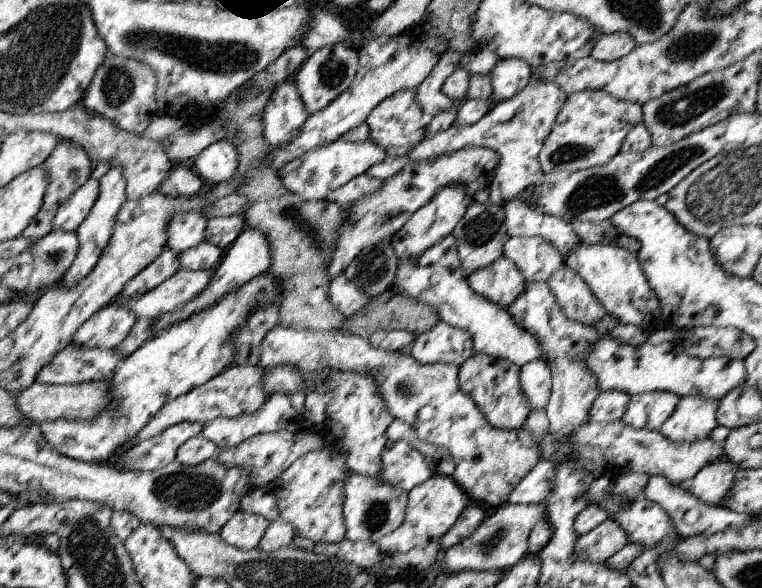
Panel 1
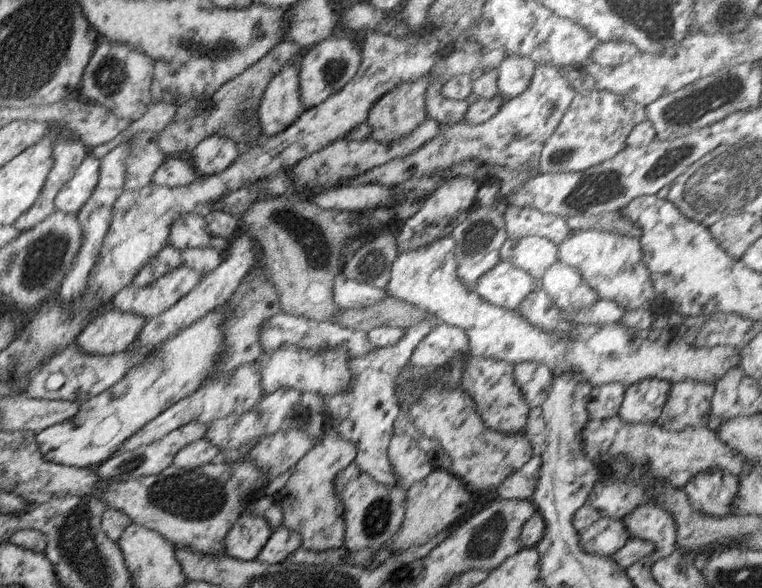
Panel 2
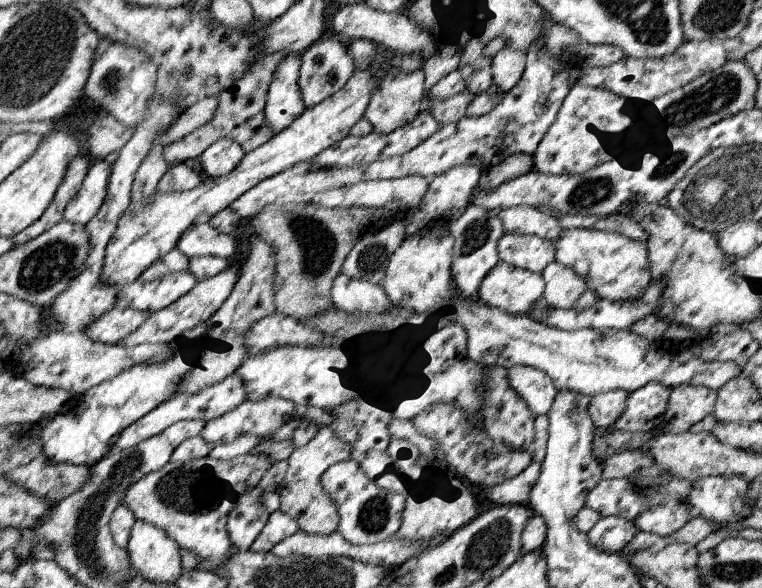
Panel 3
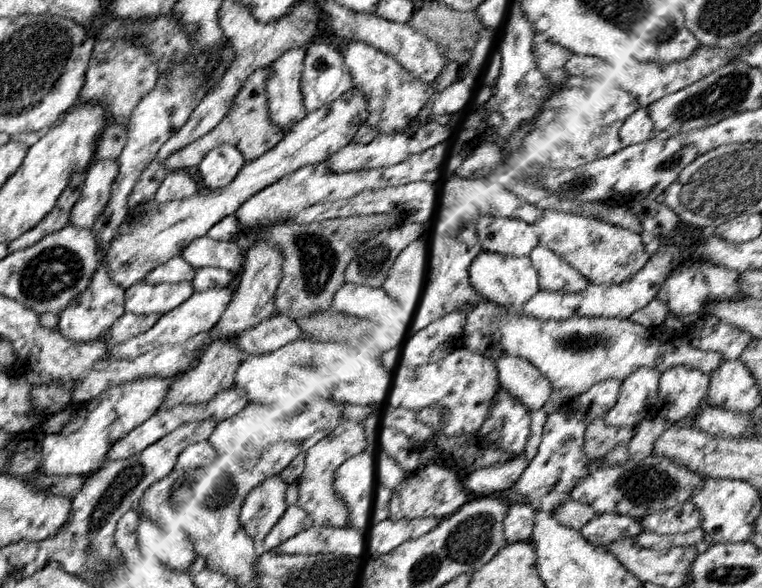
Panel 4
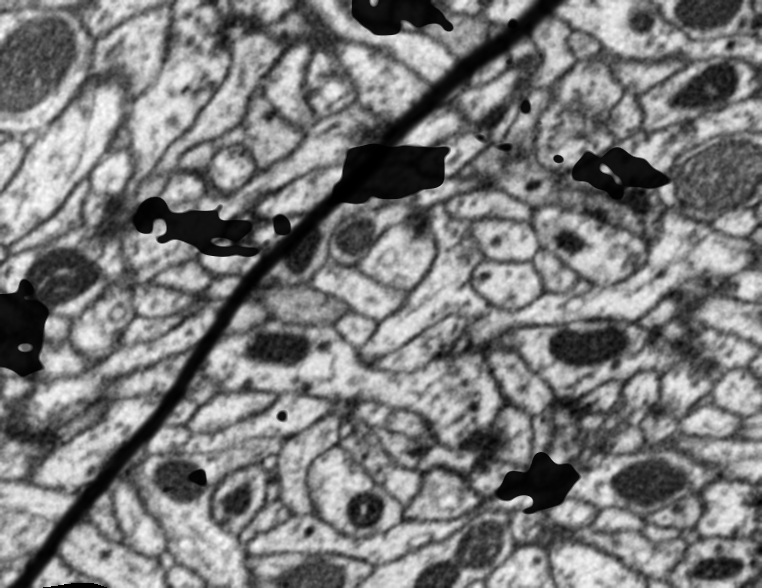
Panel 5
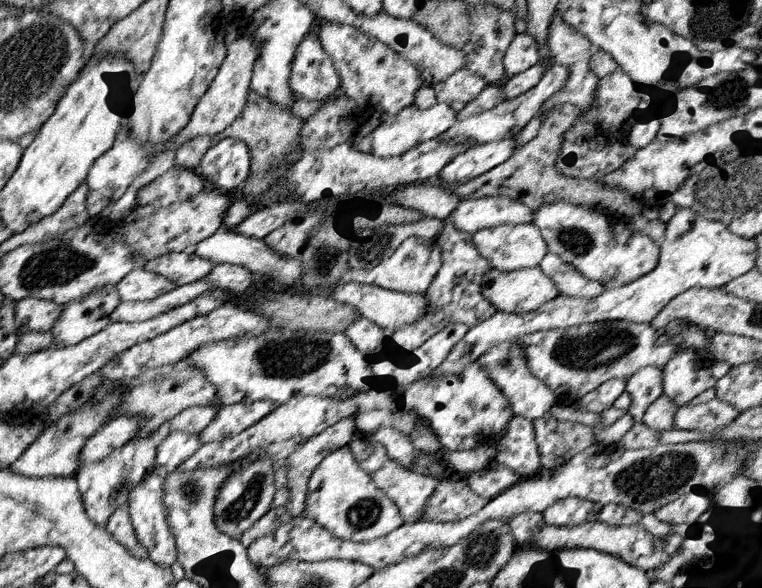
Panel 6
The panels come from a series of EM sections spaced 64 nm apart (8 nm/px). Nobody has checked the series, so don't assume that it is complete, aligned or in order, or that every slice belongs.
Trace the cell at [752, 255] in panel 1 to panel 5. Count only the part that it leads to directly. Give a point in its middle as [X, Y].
[740, 223]

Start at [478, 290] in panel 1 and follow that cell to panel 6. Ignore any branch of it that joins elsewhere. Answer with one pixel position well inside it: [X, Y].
[521, 292]

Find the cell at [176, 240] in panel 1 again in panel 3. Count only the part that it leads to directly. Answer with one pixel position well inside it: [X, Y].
[201, 240]

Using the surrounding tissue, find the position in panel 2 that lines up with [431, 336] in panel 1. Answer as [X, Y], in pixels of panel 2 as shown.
[432, 334]

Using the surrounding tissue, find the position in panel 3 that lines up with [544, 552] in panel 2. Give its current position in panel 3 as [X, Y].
[548, 557]

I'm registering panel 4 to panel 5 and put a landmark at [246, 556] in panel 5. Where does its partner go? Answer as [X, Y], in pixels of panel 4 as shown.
[268, 560]

